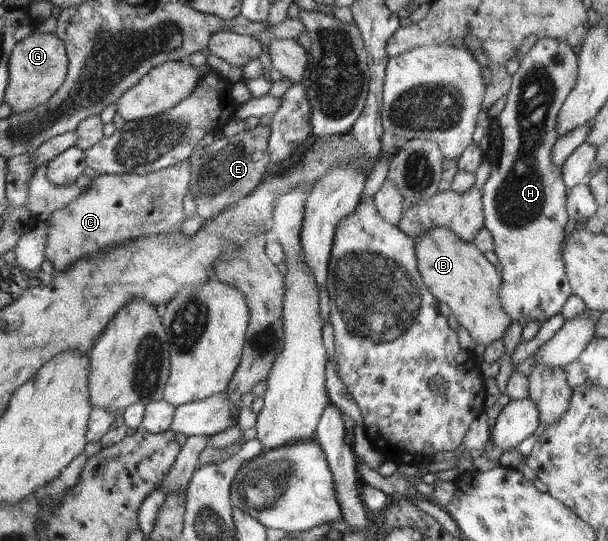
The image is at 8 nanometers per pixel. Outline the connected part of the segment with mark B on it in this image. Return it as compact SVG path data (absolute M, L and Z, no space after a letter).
M431 227L417 235L414 247L417 270L425 286L438 301L447 304L476 344L488 346L501 339L512 320L501 308L498 299L501 275L484 253L447 227Z

